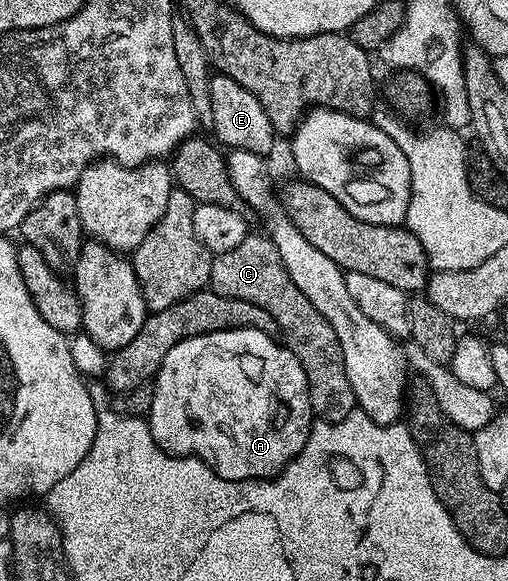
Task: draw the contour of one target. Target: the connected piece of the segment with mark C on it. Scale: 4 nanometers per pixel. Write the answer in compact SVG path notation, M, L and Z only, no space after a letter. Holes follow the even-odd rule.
M247 234L246 239L228 253L213 256L210 264L209 290L229 299L252 301L260 309L272 313L282 325L284 345L300 361L310 390L310 407L323 423L339 423L356 410L352 385L345 372L344 353L336 332L328 321L304 297L290 276L283 270L282 261L272 240L261 234ZM290 306L290 307L289 307Z

